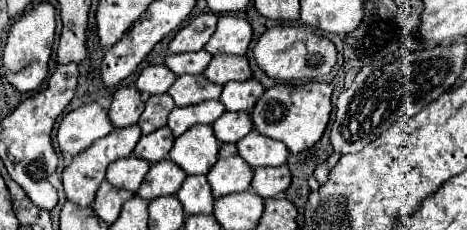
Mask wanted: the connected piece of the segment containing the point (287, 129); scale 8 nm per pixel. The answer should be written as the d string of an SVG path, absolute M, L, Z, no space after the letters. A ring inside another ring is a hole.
M318 82L298 86L296 90L294 86L284 86L284 84L268 88L252 110L254 128L264 136L282 140L292 154L300 154L312 148L322 138L332 110L330 96L332 96L332 84L318 84Z

